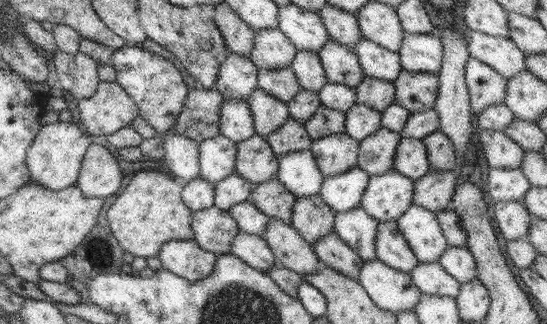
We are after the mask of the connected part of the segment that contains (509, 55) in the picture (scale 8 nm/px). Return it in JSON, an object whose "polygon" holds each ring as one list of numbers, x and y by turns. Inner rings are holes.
{"polygon":[[472,31,470,35,470,57,481,60,507,80,527,69,526,55,510,38,491,36,479,31]]}

